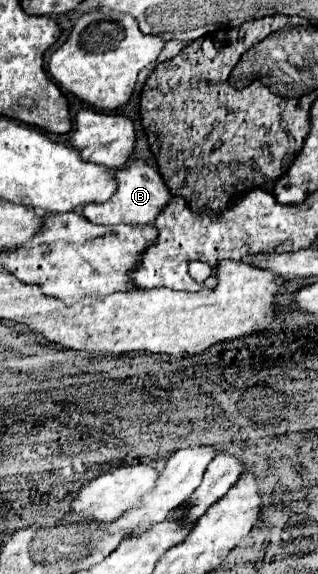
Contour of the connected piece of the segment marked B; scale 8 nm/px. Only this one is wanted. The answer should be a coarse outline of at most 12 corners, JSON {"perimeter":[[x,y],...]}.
{"perimeter":[[131,156],[111,174],[107,202],[83,206],[95,224],[151,224],[171,192]]}

